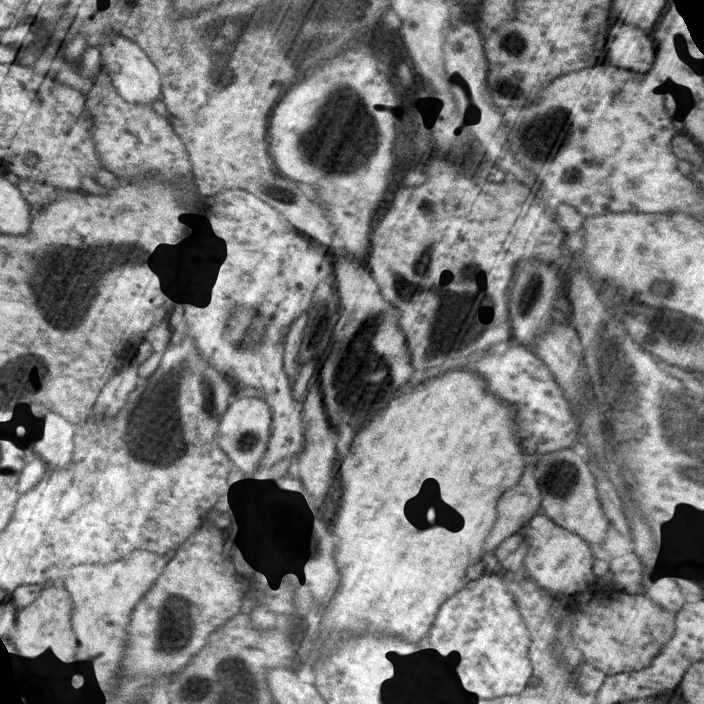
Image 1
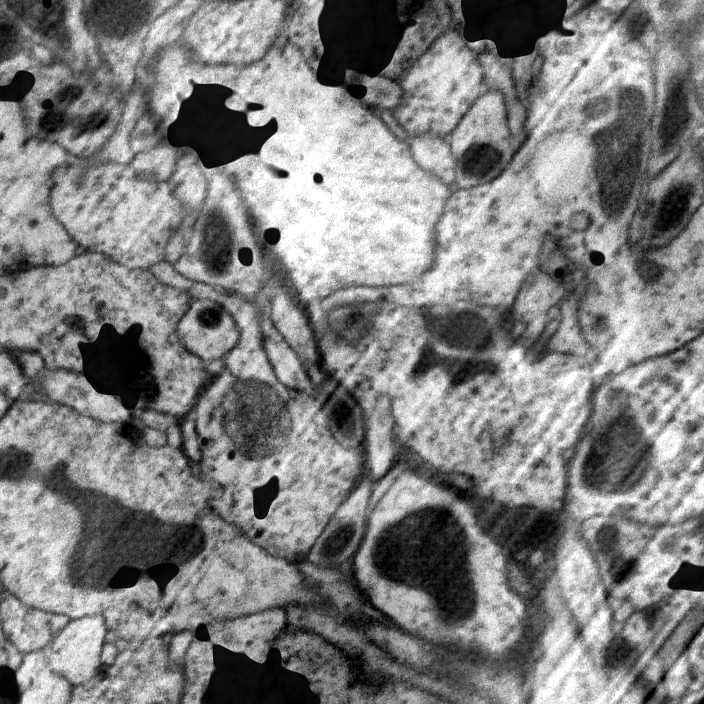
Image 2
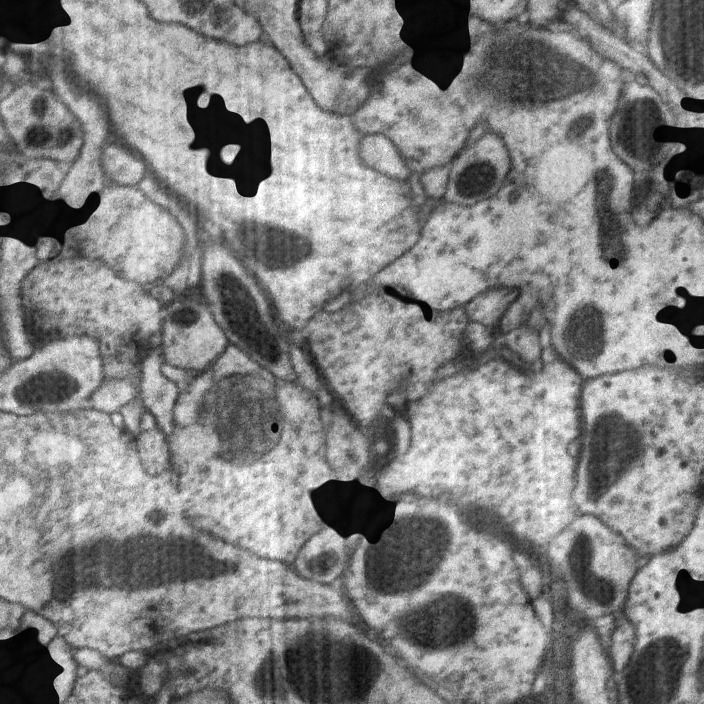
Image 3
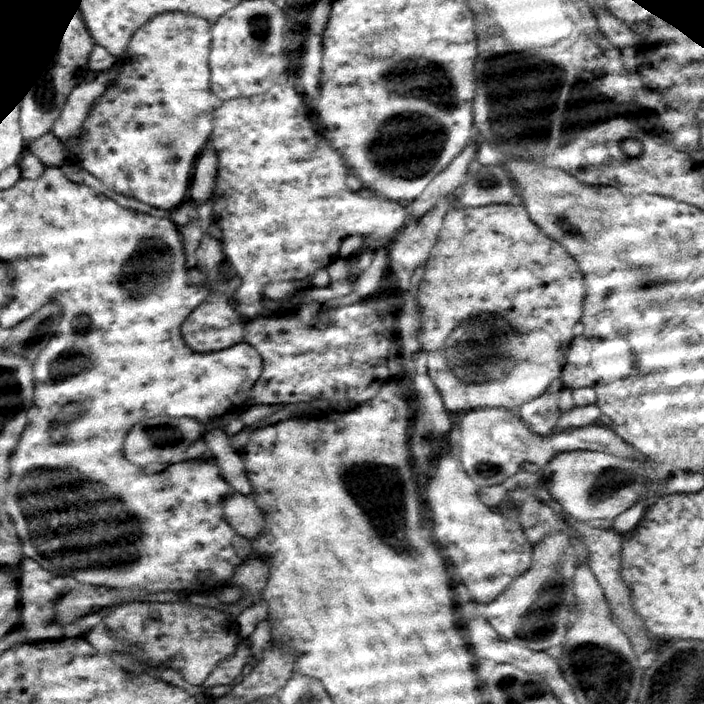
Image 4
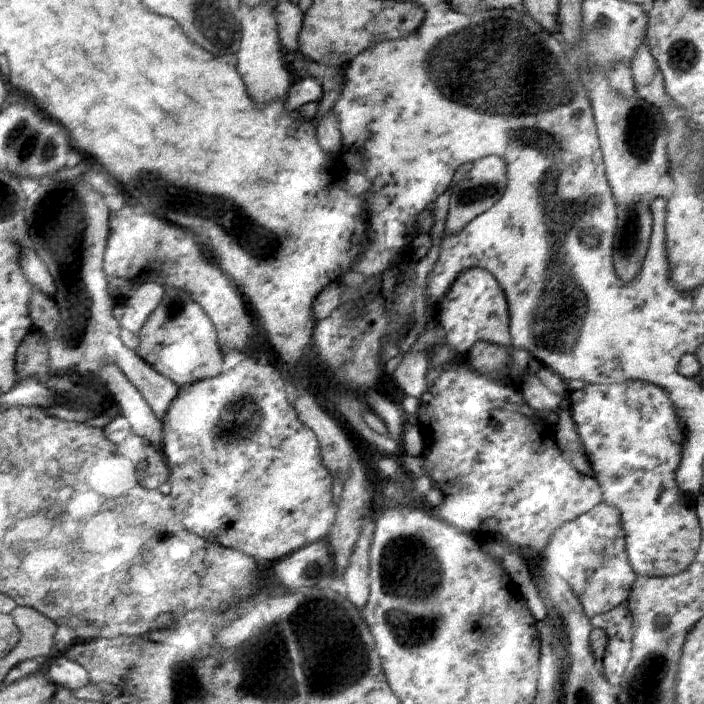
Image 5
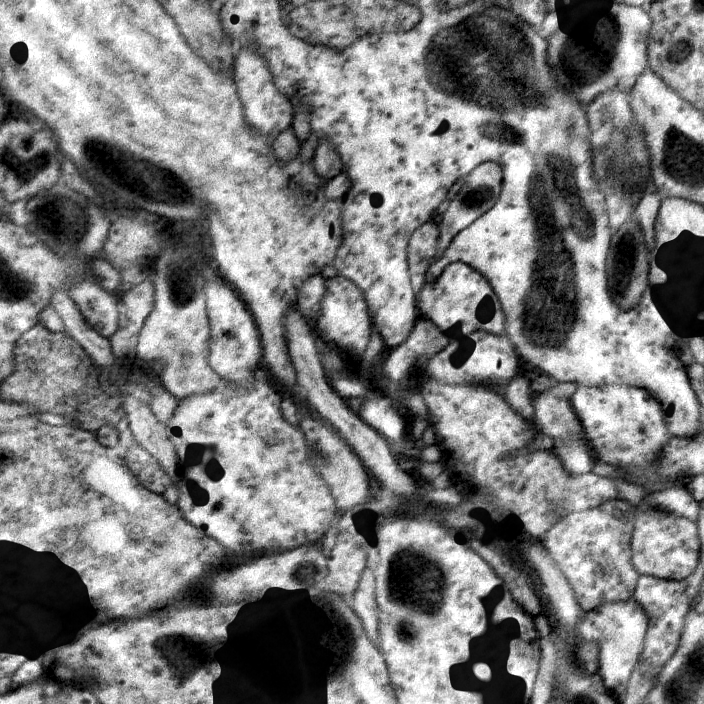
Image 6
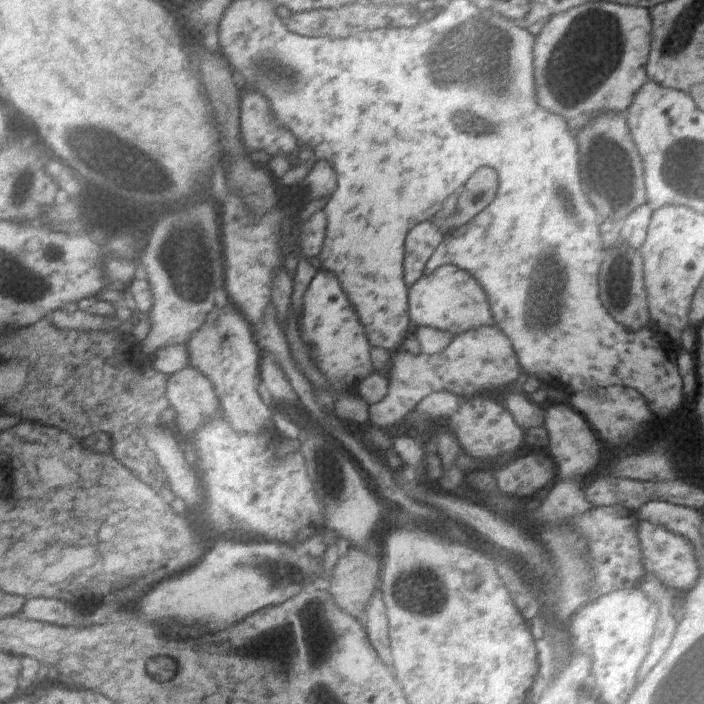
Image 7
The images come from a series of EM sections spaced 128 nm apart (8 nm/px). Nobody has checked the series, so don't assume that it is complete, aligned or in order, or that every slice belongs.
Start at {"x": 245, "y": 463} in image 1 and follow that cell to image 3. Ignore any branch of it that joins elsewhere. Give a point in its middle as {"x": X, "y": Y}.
{"x": 192, "y": 340}

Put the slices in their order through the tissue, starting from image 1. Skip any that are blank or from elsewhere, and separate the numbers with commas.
1, 2, 3, 4, 5, 6, 7

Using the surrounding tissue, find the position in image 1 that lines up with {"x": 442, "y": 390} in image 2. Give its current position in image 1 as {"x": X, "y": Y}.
{"x": 416, "y": 279}

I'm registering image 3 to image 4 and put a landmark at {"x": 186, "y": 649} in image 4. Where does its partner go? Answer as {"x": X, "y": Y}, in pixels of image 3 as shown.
{"x": 352, "y": 12}

